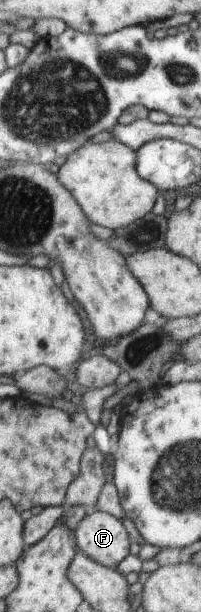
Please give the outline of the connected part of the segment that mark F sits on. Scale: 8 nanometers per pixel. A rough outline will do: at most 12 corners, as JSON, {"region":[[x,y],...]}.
{"region":[[87,511],[77,546],[103,566],[129,556],[118,518]]}

